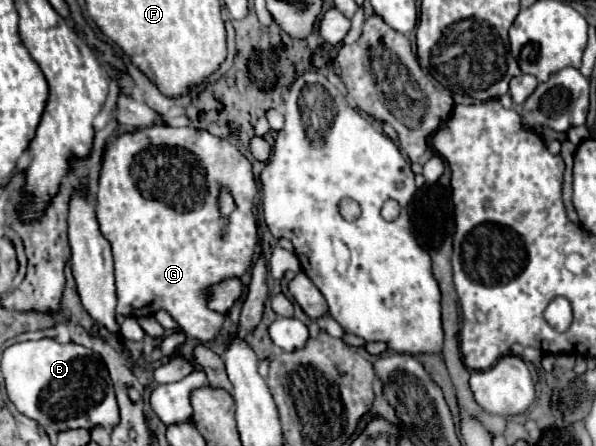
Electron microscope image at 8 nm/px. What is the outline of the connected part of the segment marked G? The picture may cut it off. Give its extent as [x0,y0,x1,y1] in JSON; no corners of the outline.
[97,127,257,343]

